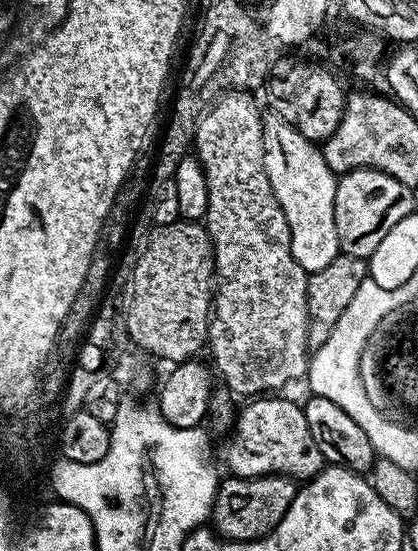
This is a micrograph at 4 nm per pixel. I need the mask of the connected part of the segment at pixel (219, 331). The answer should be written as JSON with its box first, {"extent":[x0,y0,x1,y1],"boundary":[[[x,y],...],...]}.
{"extent":[193,92,311,398],"boundary":[[[230,92],[227,96],[222,96],[214,105],[207,107],[202,113],[201,120],[198,121],[198,129],[194,135],[193,151],[196,153],[198,161],[202,163],[204,178],[208,178],[208,210],[204,227],[210,236],[210,241],[214,247],[214,275],[216,277],[216,287],[212,301],[212,319],[210,321],[210,335],[208,337],[208,352],[214,355],[212,359],[213,367],[222,375],[222,380],[227,389],[235,397],[258,398],[263,394],[274,394],[277,388],[282,388],[285,384],[290,384],[293,380],[301,381],[305,377],[306,371],[310,368],[311,353],[308,351],[308,286],[306,285],[307,272],[296,262],[296,258],[290,253],[290,231],[288,222],[284,218],[284,210],[280,202],[276,202],[276,194],[268,182],[268,174],[264,170],[264,138],[262,137],[262,126],[264,123],[263,113],[258,113],[258,104],[246,92]]]}

